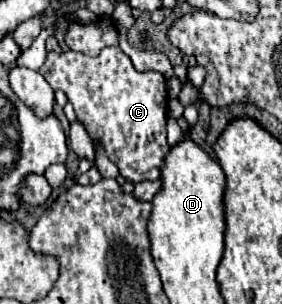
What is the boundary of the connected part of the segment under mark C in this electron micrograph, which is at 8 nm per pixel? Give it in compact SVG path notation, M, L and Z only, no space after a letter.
M118 46L104 48L98 56L50 50L40 74L52 88L64 90L92 144L106 152L126 180L138 184L160 178L160 160L170 148L166 142L168 90L164 74L138 72Z

